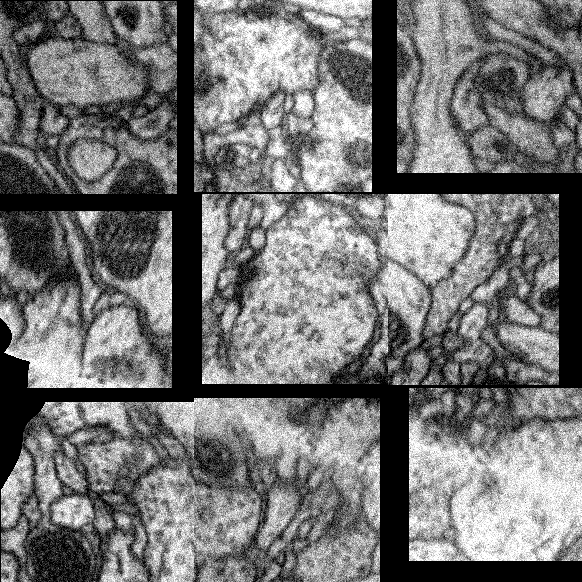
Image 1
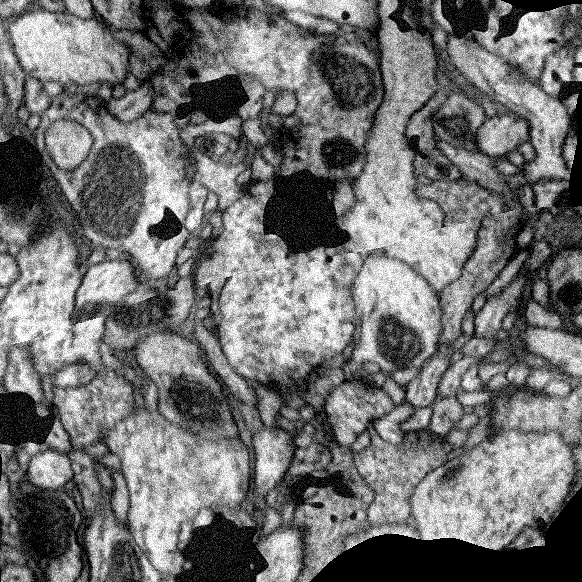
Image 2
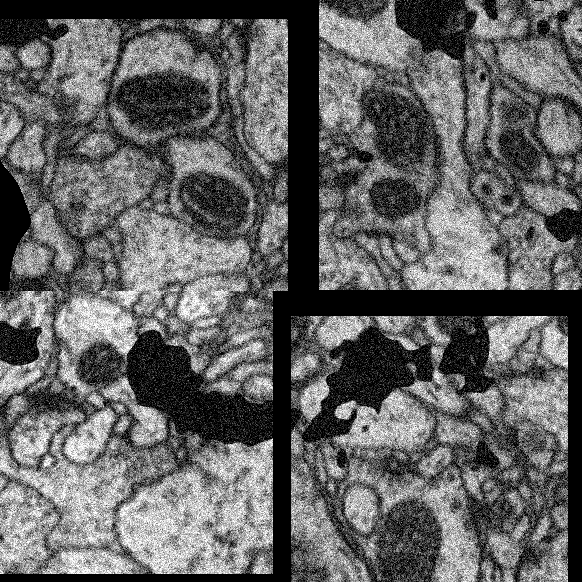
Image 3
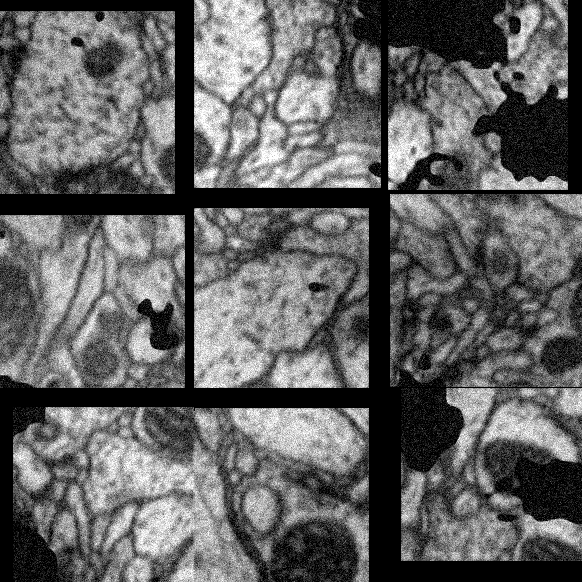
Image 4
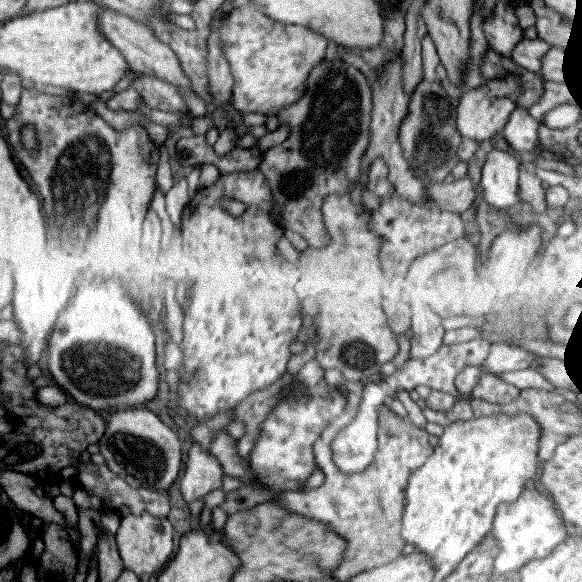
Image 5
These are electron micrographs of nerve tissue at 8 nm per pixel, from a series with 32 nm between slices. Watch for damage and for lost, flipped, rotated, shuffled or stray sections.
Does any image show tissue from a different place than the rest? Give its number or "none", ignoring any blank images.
none

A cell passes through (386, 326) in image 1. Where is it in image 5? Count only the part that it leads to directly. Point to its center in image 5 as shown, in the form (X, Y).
(354, 333)

